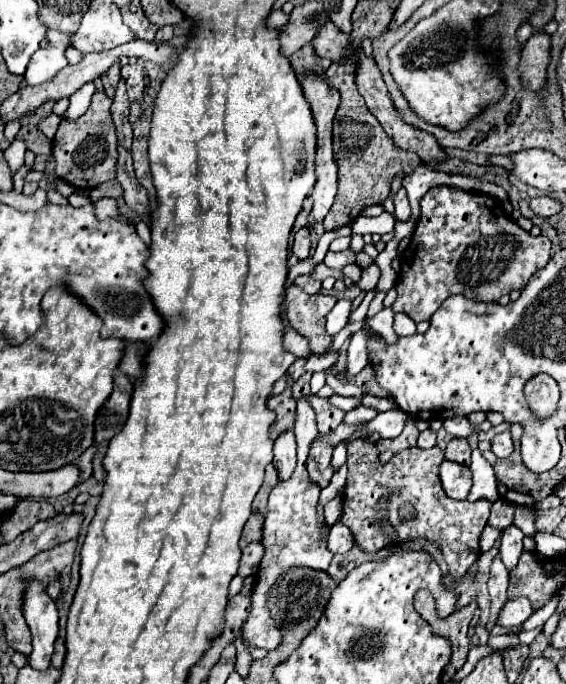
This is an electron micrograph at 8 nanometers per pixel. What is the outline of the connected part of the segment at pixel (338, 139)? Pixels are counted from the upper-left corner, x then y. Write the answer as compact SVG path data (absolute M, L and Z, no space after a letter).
M350 55L346 61L332 63L332 67L324 71L324 79L342 95L334 117L334 161L338 165L338 193L334 201L334 219L324 221L324 227L330 231L350 225L366 205L384 203L388 197L388 185L392 185L396 173L404 171L408 175L420 165L420 159L412 151L404 151L394 145L376 117L366 109L366 103L354 85L354 55Z

